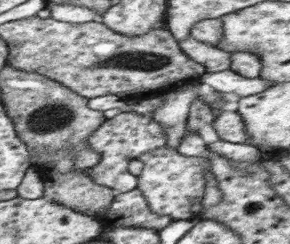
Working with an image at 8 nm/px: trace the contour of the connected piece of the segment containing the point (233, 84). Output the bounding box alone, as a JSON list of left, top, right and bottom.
[199,69,269,98]

